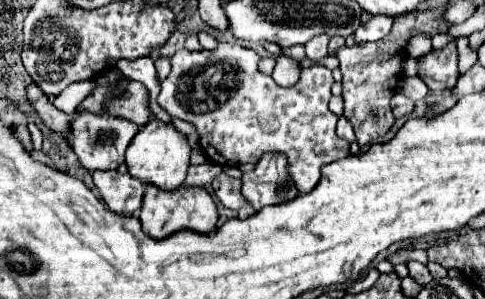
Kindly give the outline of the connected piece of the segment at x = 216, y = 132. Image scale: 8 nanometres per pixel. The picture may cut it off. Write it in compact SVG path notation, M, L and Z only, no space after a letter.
M218 43L214 51L188 51L180 49L172 57L172 71L162 81L162 91L158 95L160 107L188 123L192 123L200 135L200 145L206 157L218 165L244 165L258 163L264 153L282 153L288 159L288 173L300 193L308 193L320 179L320 167L350 155L350 143L336 135L338 117L328 109L332 97L332 71L314 65L300 75L300 81L284 89L274 83L274 79L258 69L260 55L254 49L236 43Z

